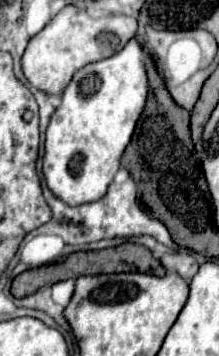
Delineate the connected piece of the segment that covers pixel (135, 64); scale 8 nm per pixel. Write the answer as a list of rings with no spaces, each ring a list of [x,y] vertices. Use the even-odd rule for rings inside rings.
[[[135,37],[119,53],[101,61],[89,63],[73,75],[71,83],[61,95],[61,105],[51,115],[47,137],[45,137],[43,175],[45,175],[47,187],[55,197],[65,201],[67,205],[83,205],[83,203],[97,201],[105,195],[107,185],[113,181],[119,169],[121,155],[131,141],[137,119],[143,113],[147,91],[149,87],[147,87],[147,75],[143,65],[143,47]]]

